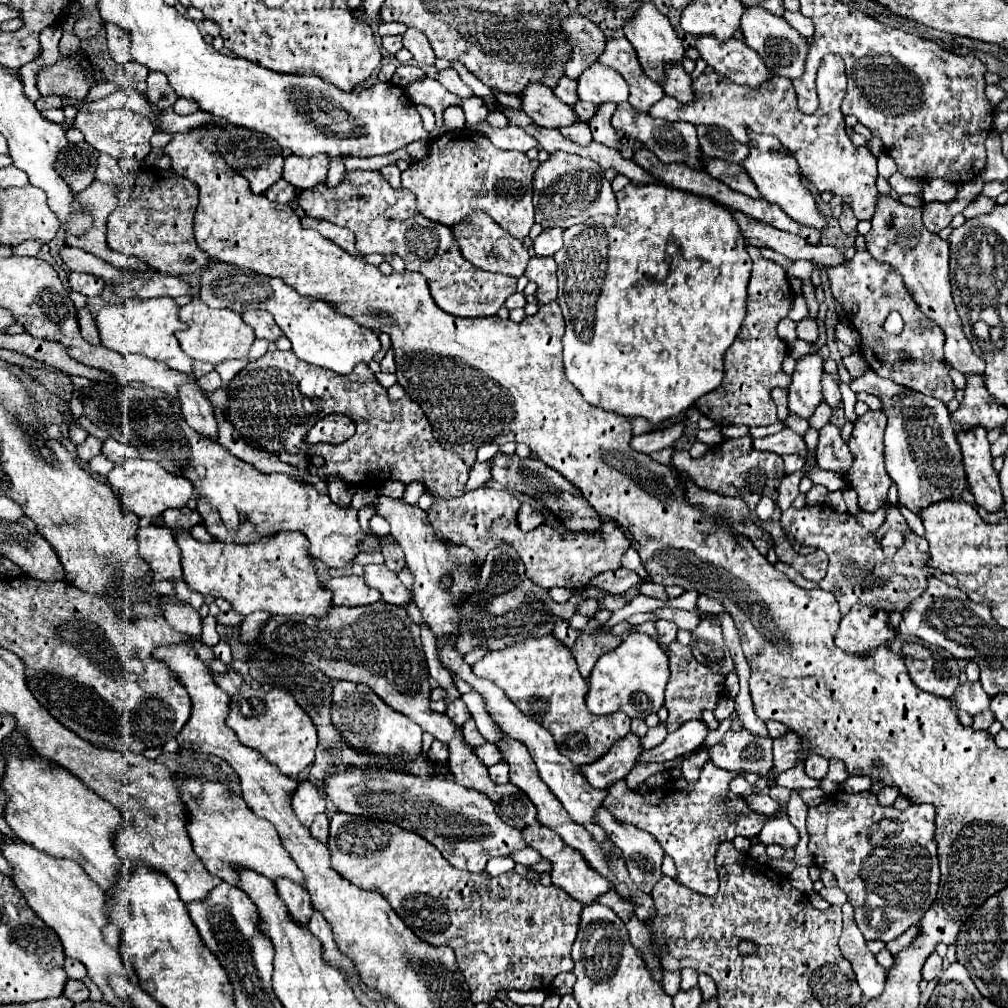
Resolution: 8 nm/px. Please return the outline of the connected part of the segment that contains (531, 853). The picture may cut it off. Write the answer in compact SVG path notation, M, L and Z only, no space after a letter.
M525 847L525 849L517 849L517 851L513 851L513 853L511 853L511 859L513 859L515 863L521 863L521 865L529 867L529 865L537 863L541 857L539 857L539 853L535 853L535 849Z

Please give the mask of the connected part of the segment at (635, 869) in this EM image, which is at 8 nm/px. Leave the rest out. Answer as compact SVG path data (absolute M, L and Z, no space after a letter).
M601 807L593 821L597 821L599 827L603 827L603 831L607 833L607 837L611 841L615 841L615 847L621 849L623 853L623 859L627 863L627 869L629 869L629 875L631 875L631 881L635 883L637 891L641 893L651 893L651 889L655 887L655 881L659 881L659 877L663 877L661 873L661 861L663 861L663 849L659 849L659 845L655 845L655 839L649 835L649 833L643 833L641 829L637 829L635 825L631 823L623 823L623 821L617 821L605 807Z

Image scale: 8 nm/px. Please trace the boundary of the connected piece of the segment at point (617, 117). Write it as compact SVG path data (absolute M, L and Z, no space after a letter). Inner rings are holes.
M625 101L623 105L617 105L611 125L617 131L623 131L631 135L633 139L641 141L649 151L653 151L663 163L673 163L673 161L683 161L695 169L701 167L701 151L699 151L699 141L697 141L697 131L693 125L687 125L685 121L669 123L663 119L655 119L649 113L635 113L635 109Z

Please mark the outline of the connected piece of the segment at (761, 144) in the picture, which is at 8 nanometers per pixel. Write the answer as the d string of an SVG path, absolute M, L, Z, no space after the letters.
M755 135L751 137L751 147L749 147L749 157L741 163L743 169L749 173L749 177L753 179L753 183L757 185L759 193L763 195L763 199L777 203L793 221L813 227L819 233L823 233L827 229L827 217L819 213L815 197L809 189L805 189L803 181L801 181L801 173L799 173L799 165L795 165L795 159L787 157L785 149L779 149L779 141L775 141L775 137L771 135Z

